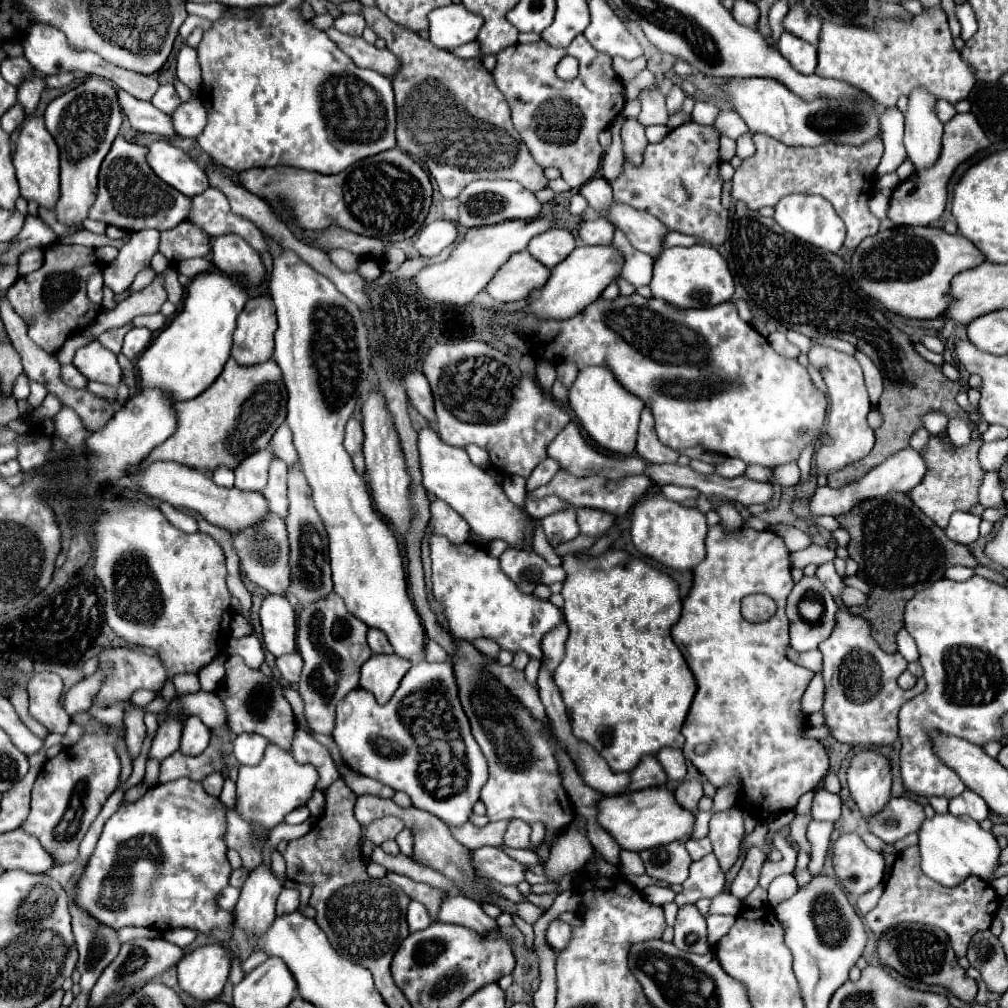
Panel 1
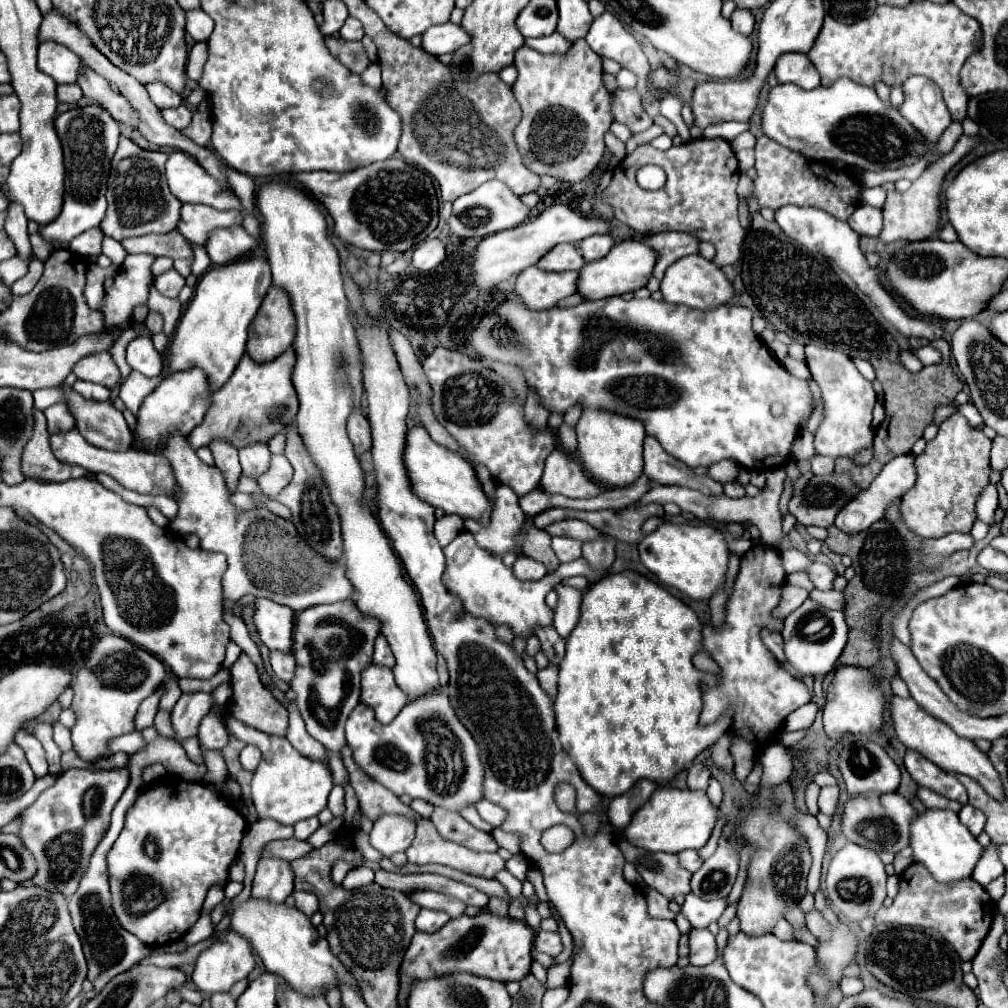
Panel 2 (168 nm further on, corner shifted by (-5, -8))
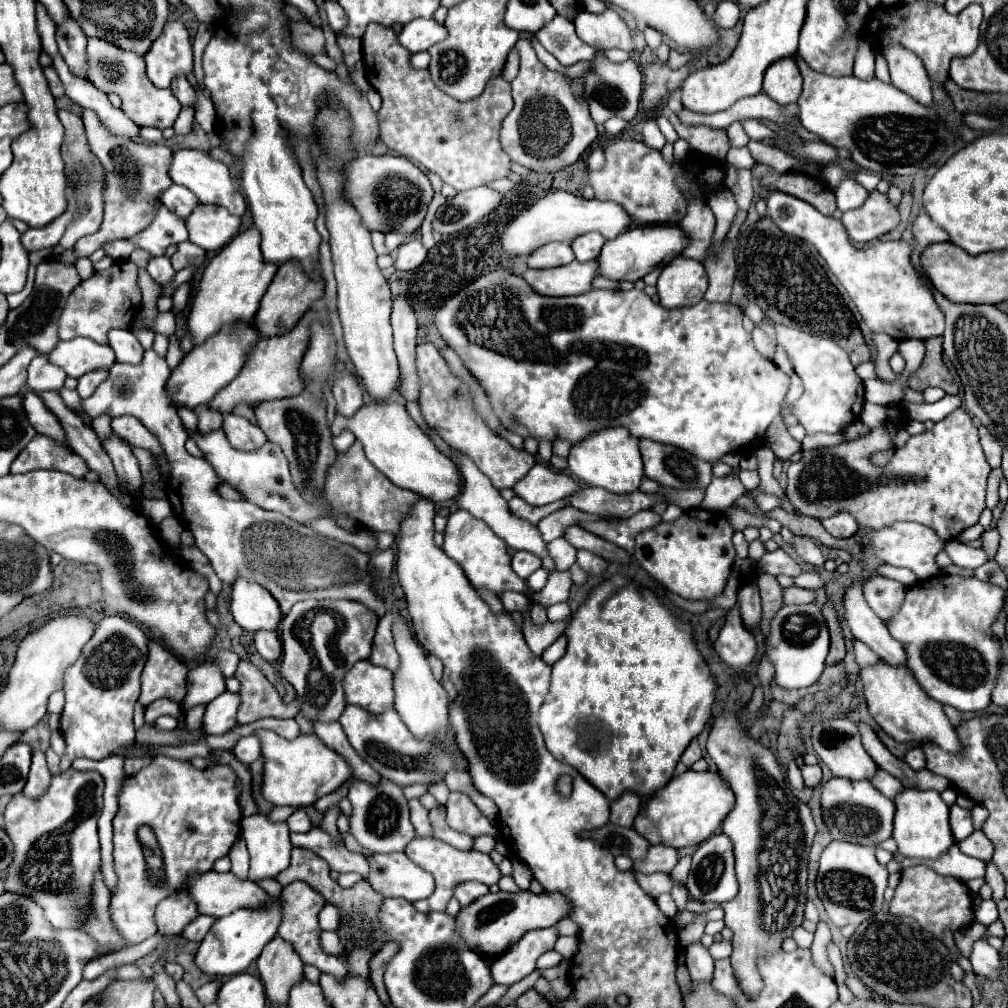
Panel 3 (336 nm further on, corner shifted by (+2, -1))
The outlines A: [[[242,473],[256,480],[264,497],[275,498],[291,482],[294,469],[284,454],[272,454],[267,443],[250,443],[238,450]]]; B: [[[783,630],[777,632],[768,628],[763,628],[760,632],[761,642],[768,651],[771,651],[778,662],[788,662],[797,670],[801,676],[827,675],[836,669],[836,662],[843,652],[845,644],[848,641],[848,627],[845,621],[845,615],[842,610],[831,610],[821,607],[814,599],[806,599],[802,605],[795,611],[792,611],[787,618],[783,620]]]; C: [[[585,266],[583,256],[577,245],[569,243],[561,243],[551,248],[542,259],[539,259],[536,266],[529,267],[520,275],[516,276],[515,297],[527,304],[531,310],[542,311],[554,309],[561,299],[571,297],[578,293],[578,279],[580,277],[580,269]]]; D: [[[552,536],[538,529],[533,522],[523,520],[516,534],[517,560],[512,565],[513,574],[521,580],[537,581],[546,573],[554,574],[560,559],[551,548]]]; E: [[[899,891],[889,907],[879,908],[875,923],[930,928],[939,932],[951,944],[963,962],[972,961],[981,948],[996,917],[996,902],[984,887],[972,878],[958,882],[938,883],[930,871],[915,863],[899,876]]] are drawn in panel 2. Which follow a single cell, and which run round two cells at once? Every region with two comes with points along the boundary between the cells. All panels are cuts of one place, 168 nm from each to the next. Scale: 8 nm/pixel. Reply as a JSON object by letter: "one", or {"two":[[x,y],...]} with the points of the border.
{"A":{"two":[[272,454],[269,466],[257,479]]},"B":{"two":[[780,632],[783,642],[782,651],[786,661]]},"C":{"two":[[536,266],[549,271],[579,270]]},"D":{"two":[[519,555],[528,556],[540,562],[547,572]]},"E":"one"}

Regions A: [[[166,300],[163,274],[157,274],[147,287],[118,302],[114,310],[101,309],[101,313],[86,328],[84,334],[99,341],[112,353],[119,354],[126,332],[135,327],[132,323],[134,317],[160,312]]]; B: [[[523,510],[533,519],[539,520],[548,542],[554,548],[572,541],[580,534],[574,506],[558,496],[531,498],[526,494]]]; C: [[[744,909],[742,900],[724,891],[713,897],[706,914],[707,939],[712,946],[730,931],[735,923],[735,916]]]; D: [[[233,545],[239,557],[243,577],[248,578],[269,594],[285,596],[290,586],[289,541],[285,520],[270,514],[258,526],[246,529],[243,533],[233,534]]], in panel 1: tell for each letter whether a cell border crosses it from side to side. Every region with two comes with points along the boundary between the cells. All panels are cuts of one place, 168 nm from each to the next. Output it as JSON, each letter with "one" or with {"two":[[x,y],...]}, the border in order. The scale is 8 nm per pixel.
{"A":{"two":[[131,322],[128,321],[121,326],[107,328],[97,339]]},"B":{"two":[[567,504],[553,513],[539,520]]},"C":{"two":[[706,916],[717,913],[726,913],[734,916]]},"D":"one"}

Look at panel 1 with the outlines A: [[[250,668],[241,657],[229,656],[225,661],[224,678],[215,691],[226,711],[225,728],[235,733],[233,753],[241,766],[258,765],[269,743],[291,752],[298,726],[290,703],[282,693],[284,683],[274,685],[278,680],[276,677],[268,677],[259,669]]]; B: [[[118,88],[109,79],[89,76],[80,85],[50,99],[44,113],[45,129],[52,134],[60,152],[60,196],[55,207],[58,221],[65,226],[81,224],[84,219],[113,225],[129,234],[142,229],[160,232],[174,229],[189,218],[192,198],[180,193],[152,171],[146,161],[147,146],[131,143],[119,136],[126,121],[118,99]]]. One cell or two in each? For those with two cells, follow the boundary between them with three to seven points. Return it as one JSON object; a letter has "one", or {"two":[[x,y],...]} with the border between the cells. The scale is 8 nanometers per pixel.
{"A":{"two":[[235,736],[241,733],[253,732],[260,734],[269,742]]},"B":{"two":[[118,135],[113,140],[100,163],[96,193],[87,211],[87,217]]}}

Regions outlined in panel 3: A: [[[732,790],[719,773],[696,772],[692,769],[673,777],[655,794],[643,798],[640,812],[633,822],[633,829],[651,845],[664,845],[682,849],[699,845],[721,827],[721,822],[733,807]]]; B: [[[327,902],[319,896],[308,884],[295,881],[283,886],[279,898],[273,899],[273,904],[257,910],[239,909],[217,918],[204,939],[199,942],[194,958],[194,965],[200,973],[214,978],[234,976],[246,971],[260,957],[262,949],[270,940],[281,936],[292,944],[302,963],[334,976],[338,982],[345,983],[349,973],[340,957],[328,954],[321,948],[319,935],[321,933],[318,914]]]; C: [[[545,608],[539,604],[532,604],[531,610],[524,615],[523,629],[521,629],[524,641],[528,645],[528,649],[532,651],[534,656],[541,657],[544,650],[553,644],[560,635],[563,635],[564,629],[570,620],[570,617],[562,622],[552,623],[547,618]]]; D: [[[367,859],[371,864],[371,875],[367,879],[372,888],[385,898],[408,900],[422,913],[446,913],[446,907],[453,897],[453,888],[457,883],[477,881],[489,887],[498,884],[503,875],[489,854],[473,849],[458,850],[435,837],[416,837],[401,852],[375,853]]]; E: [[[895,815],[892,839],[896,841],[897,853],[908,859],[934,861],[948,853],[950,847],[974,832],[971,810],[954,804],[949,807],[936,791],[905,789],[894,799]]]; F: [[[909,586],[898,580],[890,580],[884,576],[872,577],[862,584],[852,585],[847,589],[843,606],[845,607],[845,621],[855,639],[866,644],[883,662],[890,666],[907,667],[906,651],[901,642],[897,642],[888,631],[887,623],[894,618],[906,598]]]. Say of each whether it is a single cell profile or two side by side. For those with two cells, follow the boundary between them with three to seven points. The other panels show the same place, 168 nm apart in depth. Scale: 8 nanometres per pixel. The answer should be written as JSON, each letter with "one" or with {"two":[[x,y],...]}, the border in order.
{"A":"one","B":{"two":[[279,898],[281,919],[277,927],[277,935]]},"C":{"two":[[528,613],[533,624],[542,625],[548,621]]},"D":{"two":[[403,850],[413,861],[425,869],[434,881],[434,889],[430,895],[412,902]]},"E":{"two":[[950,807],[949,823],[956,843]]},"F":{"two":[[862,584],[862,595],[867,605],[886,623]]}}

